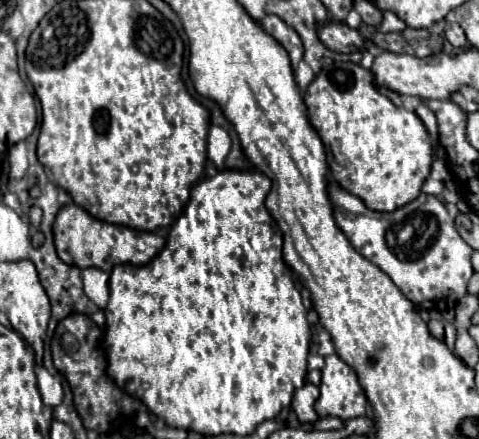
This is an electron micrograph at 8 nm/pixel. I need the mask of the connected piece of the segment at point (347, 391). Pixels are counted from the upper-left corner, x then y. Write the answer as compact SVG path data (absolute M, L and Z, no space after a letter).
M331 354L325 358L321 374L321 396L315 402L319 416L337 416L341 420L365 416L367 398L355 370L347 362L337 354Z

